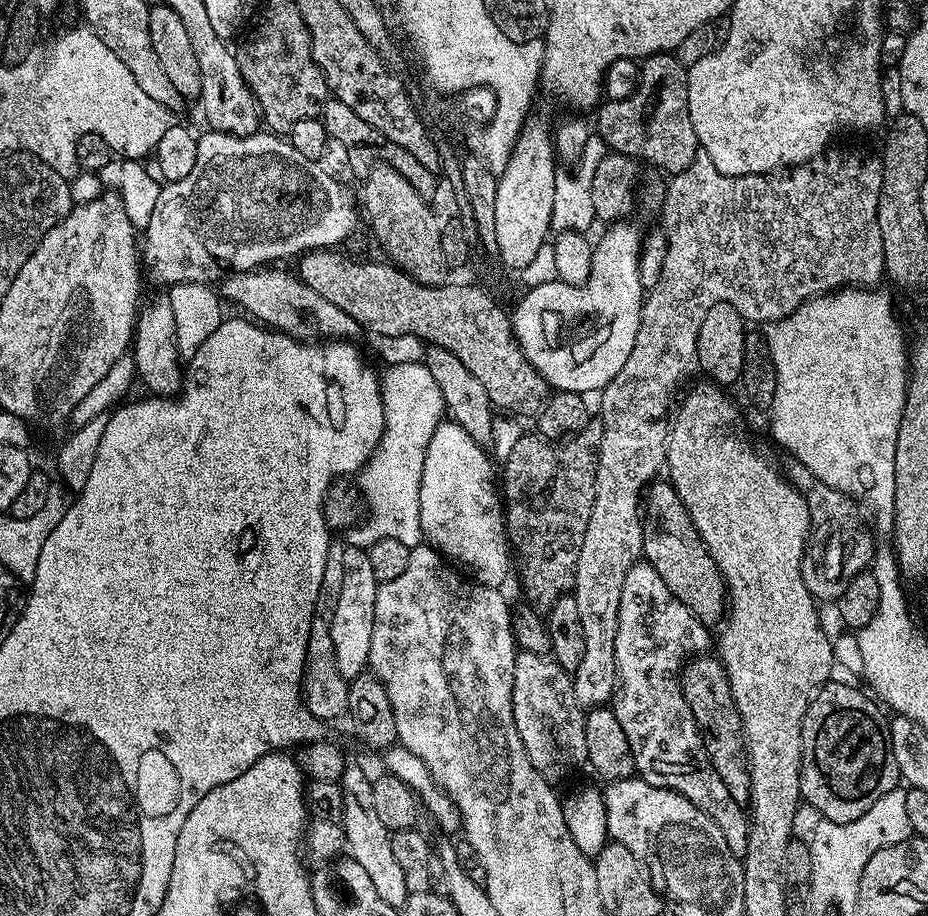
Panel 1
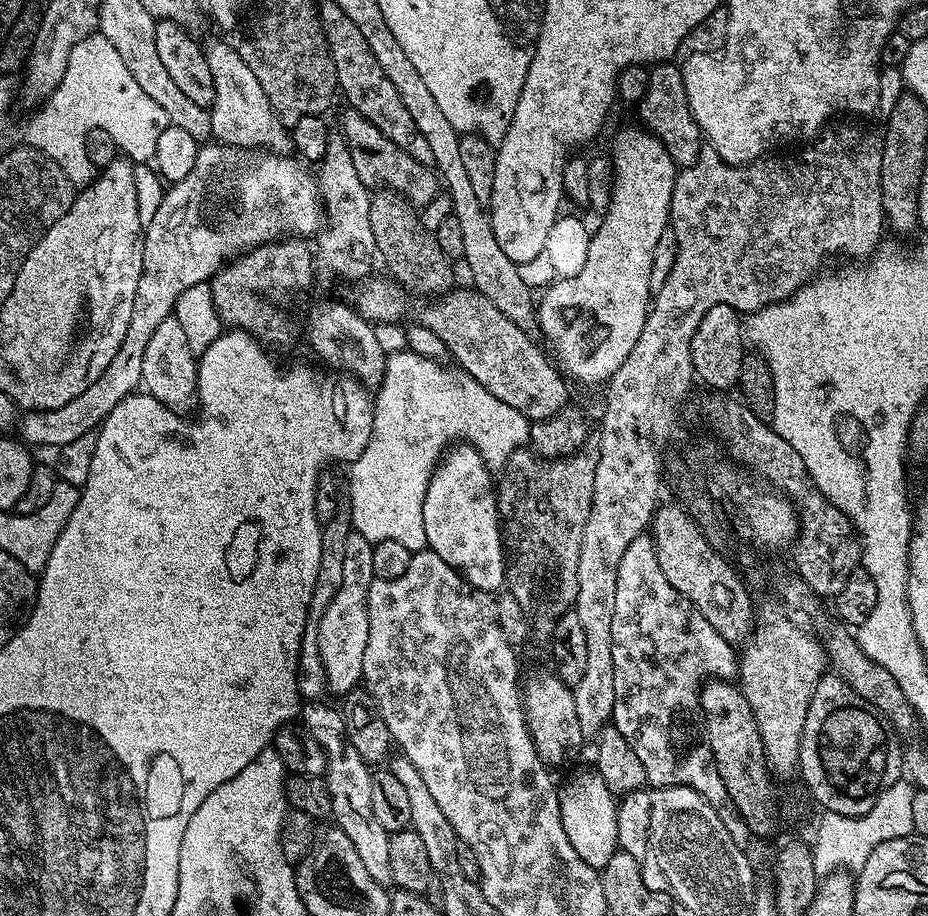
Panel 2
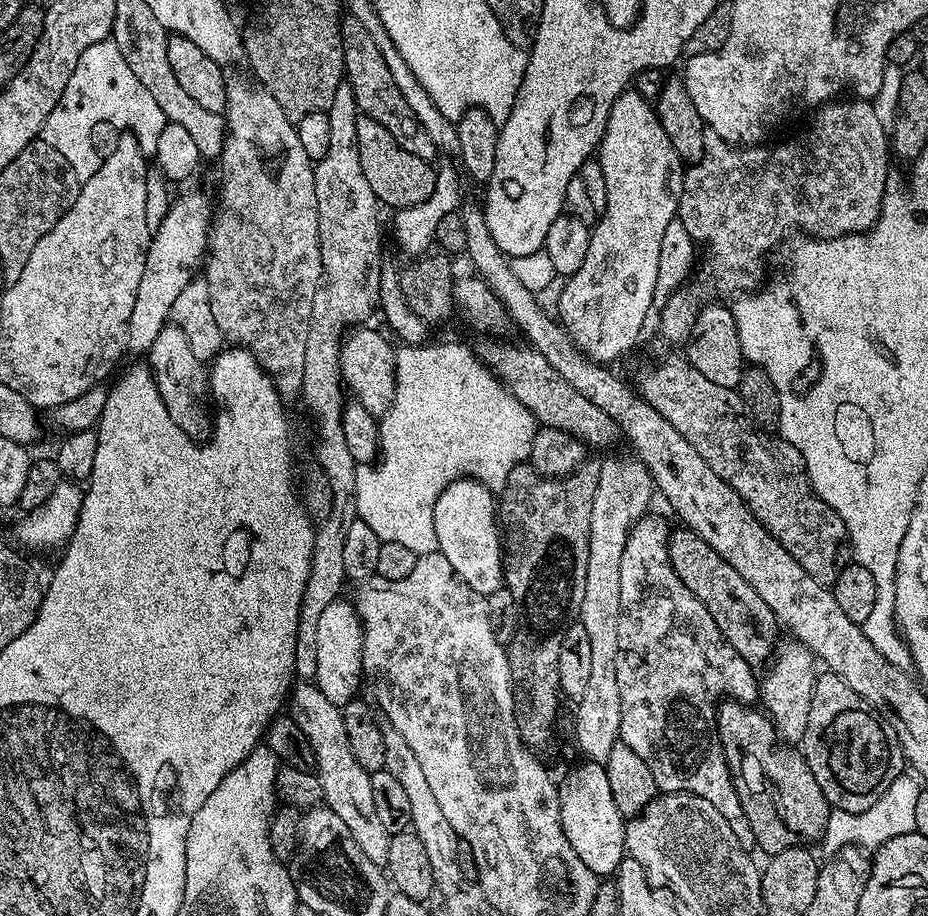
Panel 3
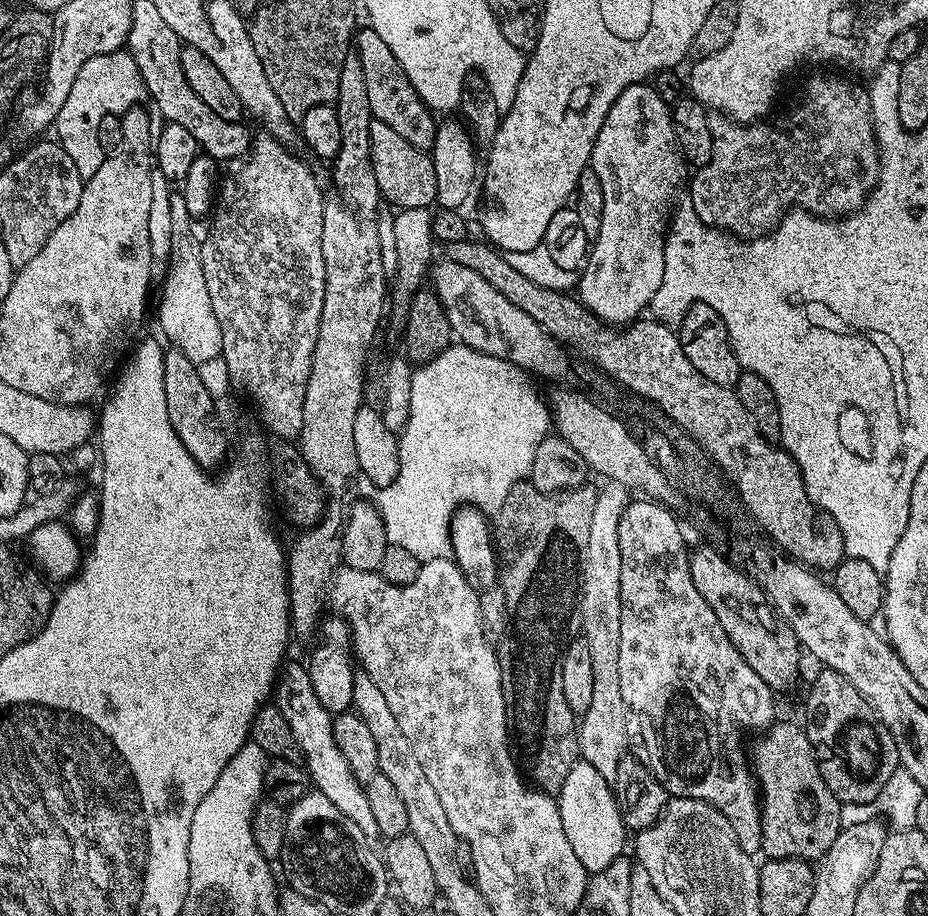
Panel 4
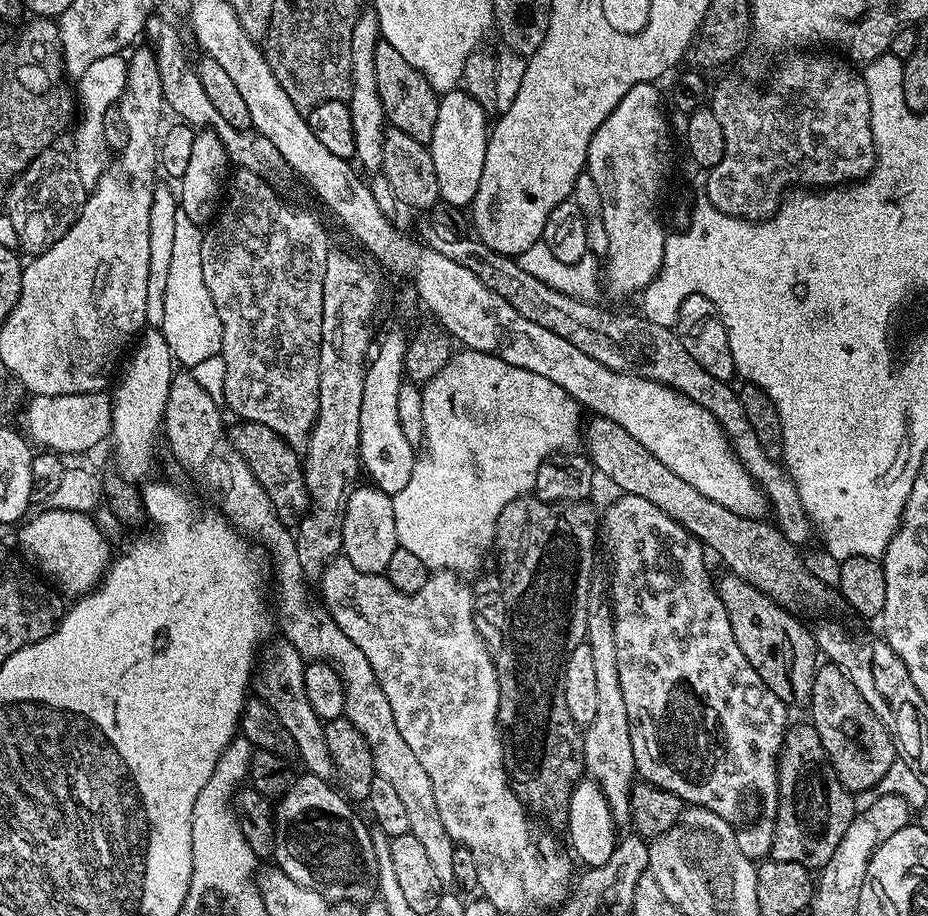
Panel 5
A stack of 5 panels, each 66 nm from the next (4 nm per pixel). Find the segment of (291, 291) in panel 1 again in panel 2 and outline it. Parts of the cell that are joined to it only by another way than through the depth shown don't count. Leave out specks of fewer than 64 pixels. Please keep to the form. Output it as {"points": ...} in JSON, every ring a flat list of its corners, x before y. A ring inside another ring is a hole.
{"points":[[351,303,316,304,308,312,308,340,324,360,341,364,345,373,359,380,365,388,375,390,383,382,388,353,382,350,374,334,373,325,363,320]]}

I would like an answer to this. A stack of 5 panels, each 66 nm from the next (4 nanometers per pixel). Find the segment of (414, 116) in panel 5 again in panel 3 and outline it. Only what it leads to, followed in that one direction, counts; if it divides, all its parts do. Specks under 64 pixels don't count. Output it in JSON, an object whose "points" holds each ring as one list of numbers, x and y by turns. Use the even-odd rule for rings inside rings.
{"points":[[345,15,340,26,345,58,344,75,346,83,353,88,359,111,374,118,374,122,386,126,386,130,394,134,394,142,398,142,402,150,410,150,410,154,418,154,418,158,423,160,435,161,438,153,434,142,430,142,430,137,418,122,418,118,414,118,414,110,406,106,406,98,402,98,402,90,398,90,398,86,394,84,394,77,386,66,386,58,382,58,382,50,378,50,378,45,363,28,362,22,358,22,352,16]]}

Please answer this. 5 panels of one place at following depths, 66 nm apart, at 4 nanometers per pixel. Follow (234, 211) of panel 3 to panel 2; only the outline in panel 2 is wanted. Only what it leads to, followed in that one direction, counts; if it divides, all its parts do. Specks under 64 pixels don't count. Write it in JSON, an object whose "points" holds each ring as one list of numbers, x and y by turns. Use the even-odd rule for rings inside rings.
{"points":[[212,40,203,45,204,57,214,78,214,102,210,109,212,136,229,148,251,148,287,153,292,137,280,116,272,108,262,85,240,57,237,49,224,40],[285,238,275,244,263,244,225,263,212,277,214,306,221,321,229,329,248,332,261,344,288,344,296,336,296,324,288,312,276,305,279,296,296,296,312,284,312,275,317,275,313,249,308,249,309,241,304,238]]}

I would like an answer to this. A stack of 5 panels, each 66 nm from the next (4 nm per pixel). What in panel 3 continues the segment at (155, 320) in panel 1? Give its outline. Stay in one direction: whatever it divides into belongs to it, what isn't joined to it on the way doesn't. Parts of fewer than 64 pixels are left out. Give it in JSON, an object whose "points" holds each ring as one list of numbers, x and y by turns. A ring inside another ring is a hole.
{"points":[[174,323,165,324,162,334,154,338,154,346,150,346,146,354,146,363,152,370,156,389,158,394,162,394,162,403,166,405,170,418,174,418,174,422,178,422,183,432,194,441,200,442,211,437,214,404,208,387,210,372,205,361,194,354,190,338,186,338,184,331]]}

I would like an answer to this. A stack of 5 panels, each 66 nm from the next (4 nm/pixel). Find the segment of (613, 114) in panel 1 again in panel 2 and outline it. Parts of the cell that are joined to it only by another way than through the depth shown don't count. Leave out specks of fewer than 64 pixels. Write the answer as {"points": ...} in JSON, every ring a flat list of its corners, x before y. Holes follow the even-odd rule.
{"points":[[661,62,651,65,648,88,638,103,638,109,640,109,639,123,659,138,677,166,688,168,700,157,702,147,700,127,686,98,686,82,679,63]]}

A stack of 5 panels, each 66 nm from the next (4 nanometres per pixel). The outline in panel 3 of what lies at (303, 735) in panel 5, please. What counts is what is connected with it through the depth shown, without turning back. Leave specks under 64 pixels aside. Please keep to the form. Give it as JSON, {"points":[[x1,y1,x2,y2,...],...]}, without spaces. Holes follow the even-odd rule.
{"points":[[300,682,293,687,286,701,286,712,294,718,294,722,298,722,298,730,302,730,302,734,306,734,306,742,310,742,310,750,316,759,314,773,322,786,323,803,334,810,342,822,346,822,350,834,354,834,354,842,358,842,362,854,366,854,370,862,386,865,390,833,382,827,378,814,374,814,374,793,370,787,372,773,358,766,358,758,350,754,342,709,327,700,315,682]]}

